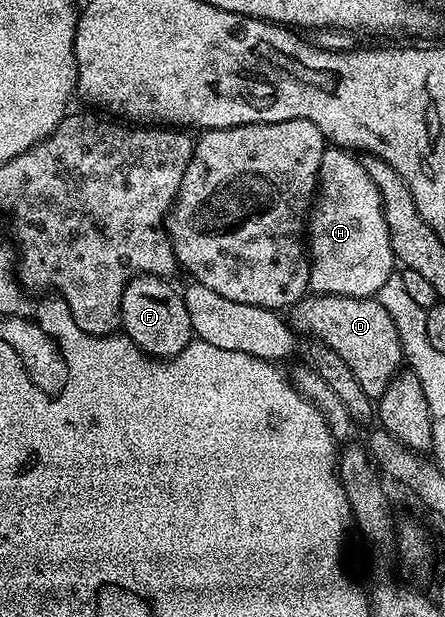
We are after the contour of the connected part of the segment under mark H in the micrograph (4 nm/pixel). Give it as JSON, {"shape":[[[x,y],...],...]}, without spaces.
{"shape":[[[335,146],[324,149],[316,195],[306,217],[306,251],[310,257],[308,286],[313,293],[321,296],[349,296],[367,300],[375,297],[376,292],[385,285],[386,278],[394,275],[394,257],[390,246],[390,230],[386,230],[384,203],[378,194],[378,186],[374,186],[374,178],[370,178],[351,151]]]}

